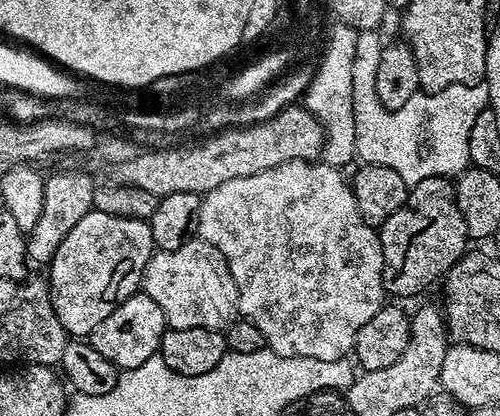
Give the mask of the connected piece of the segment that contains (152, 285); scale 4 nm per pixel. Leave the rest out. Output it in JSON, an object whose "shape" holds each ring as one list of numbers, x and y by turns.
{"shape":[[200,236,190,237,188,242,174,250,157,250,152,254,141,277,140,289,163,308,165,325,171,330,211,328,224,331,239,318,237,289,231,268,223,252,207,244]]}

